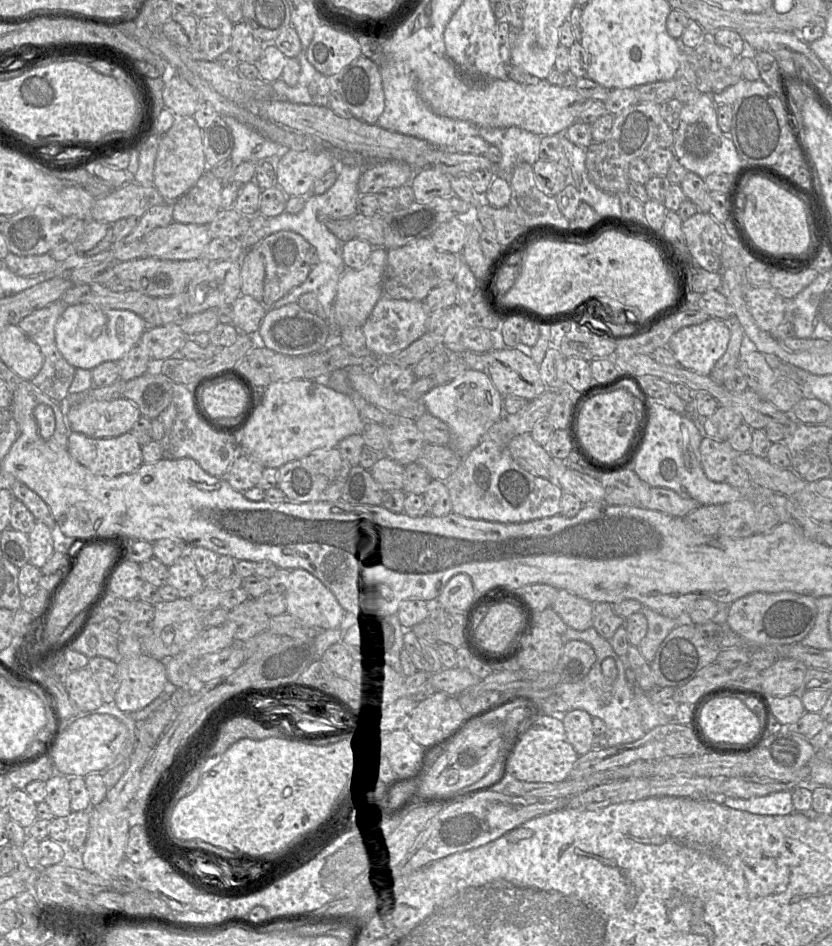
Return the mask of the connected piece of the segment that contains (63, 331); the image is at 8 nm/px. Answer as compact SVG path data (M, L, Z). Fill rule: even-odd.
M76 304L65 307L55 326L55 342L69 364L92 370L103 362L121 359L139 343L147 328L144 320L130 310Z

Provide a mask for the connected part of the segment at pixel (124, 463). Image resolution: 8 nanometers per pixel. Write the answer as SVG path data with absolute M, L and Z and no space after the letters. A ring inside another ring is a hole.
M71 431L67 449L71 457L93 474L113 478L137 470L144 462L142 445L130 433L92 438Z

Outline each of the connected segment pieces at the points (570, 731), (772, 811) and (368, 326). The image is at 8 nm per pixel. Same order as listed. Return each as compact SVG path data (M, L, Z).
M572 710L565 713L563 725L569 743L579 756L595 748L592 716L583 710Z
M791 791L774 792L753 798L718 798L723 805L756 815L781 816L795 812Z
M383 295L361 326L367 349L378 357L386 357L406 349L427 333L428 314L428 310L421 301L392 299Z

